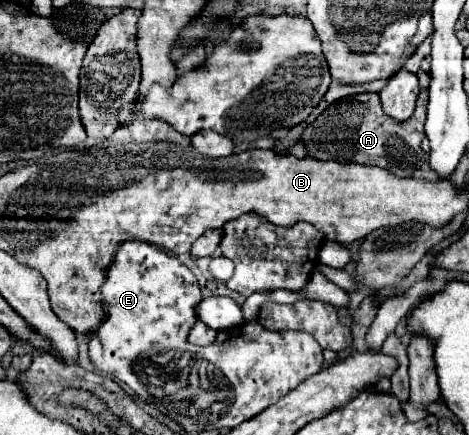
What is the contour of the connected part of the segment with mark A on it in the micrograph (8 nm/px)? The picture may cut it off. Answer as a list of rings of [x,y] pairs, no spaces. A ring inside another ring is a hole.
[[[422,89],[418,95],[418,107],[414,115],[400,123],[394,121],[392,117],[386,117],[386,113],[380,107],[380,97],[378,93],[360,93],[360,95],[350,95],[344,99],[334,101],[324,113],[316,117],[316,121],[306,127],[300,143],[306,145],[310,157],[322,159],[322,161],[338,161],[338,163],[358,163],[358,165],[372,165],[372,167],[382,167],[388,169],[396,177],[414,177],[416,171],[424,163],[424,151],[420,149],[424,135],[424,119],[426,119],[426,101],[428,101],[428,89]]]

